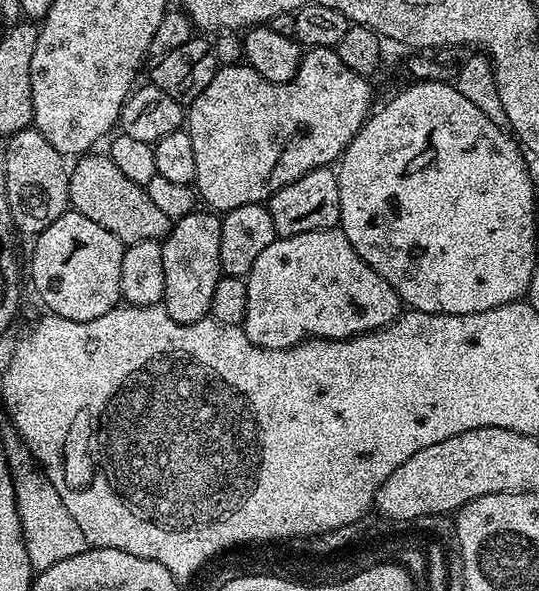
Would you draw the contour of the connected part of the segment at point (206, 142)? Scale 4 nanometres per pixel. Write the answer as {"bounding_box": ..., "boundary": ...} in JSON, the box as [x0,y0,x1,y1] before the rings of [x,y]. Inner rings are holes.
{"bounding_box":[188,47,372,215],"boundary":[[[334,47],[307,48],[296,75],[288,83],[272,83],[245,63],[218,68],[212,83],[188,105],[188,132],[196,155],[193,186],[201,204],[222,215],[236,207],[261,205],[269,202],[280,187],[300,179],[300,175],[333,166],[372,112],[370,85],[366,81],[369,80],[363,74],[352,71],[340,60]]]}

